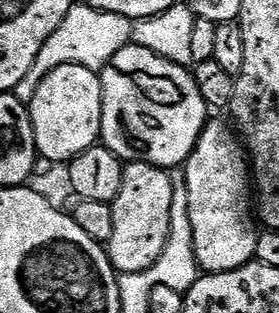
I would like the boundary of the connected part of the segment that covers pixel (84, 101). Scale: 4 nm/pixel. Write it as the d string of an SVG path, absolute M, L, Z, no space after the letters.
M79 65L56 67L39 83L34 99L28 103L28 106L35 131L37 151L44 160L68 163L83 151L98 144L101 135L101 116L103 115L103 91L101 90L100 76L87 67Z

